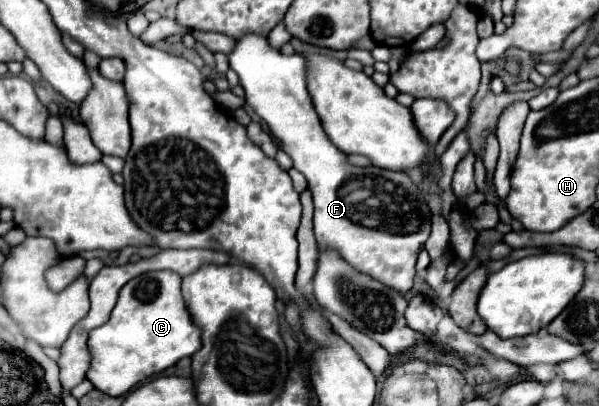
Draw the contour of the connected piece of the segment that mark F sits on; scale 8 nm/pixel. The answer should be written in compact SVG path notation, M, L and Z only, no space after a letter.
M246 34L228 54L230 68L238 74L240 84L246 92L246 102L254 108L254 112L268 124L268 128L280 140L284 152L292 158L294 168L302 172L308 180L308 190L312 198L316 198L316 242L320 250L336 250L350 266L358 268L358 272L368 274L370 278L390 286L392 290L400 290L406 294L414 286L416 274L416 256L422 250L424 242L430 236L430 208L424 194L414 186L406 172L390 172L378 166L350 166L346 162L346 154L342 154L322 130L320 118L312 106L312 98L306 90L306 60L300 54L284 56L282 52L268 46L268 40L258 34Z

